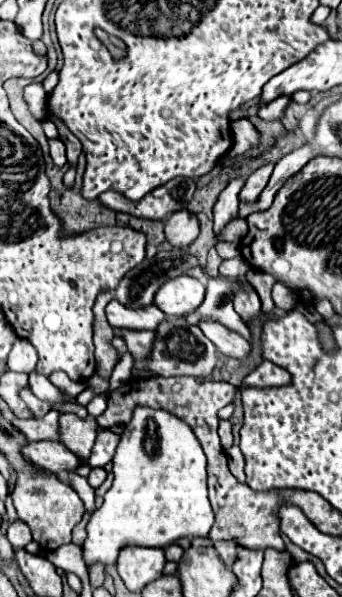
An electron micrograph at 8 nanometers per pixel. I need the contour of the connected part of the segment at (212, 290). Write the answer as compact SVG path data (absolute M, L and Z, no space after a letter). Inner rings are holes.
M210 278L208 288L206 288L206 300L202 306L188 316L190 324L198 324L202 318L216 318L224 326L232 328L234 332L242 334L244 338L250 340L248 327L232 306L232 288L240 284L238 280L232 278Z

